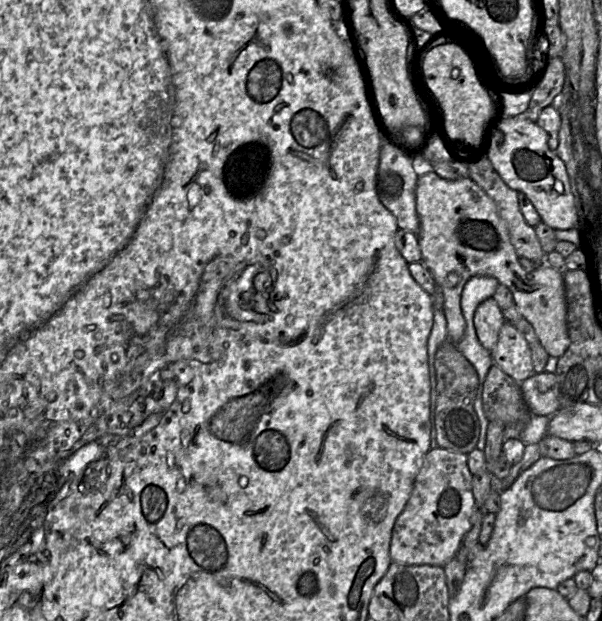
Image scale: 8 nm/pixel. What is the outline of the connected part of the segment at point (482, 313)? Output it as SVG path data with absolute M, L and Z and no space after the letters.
M493 297L478 305L473 321L479 342L491 352L497 344L500 329L505 323L502 309Z

